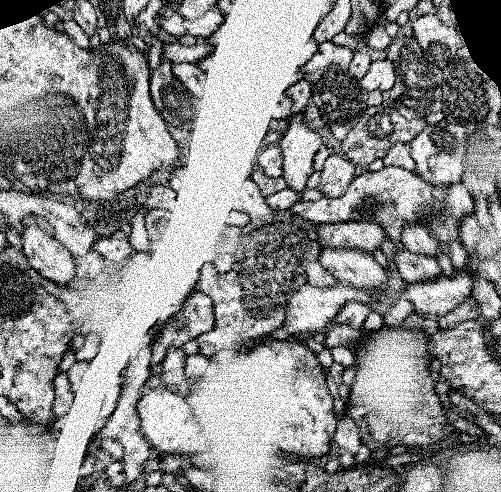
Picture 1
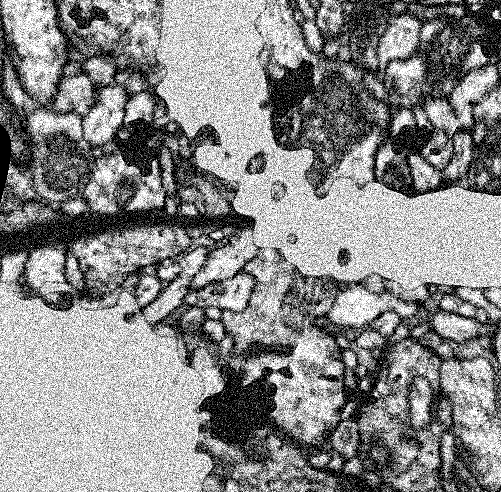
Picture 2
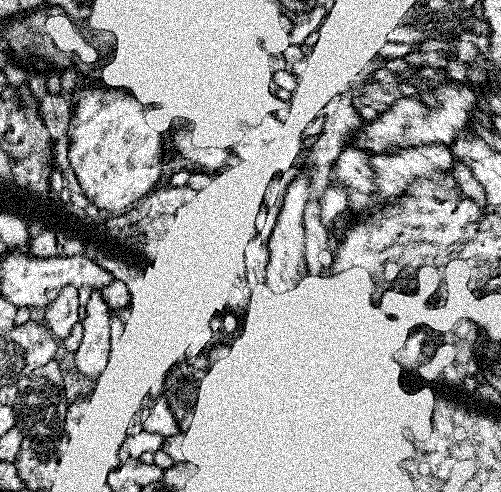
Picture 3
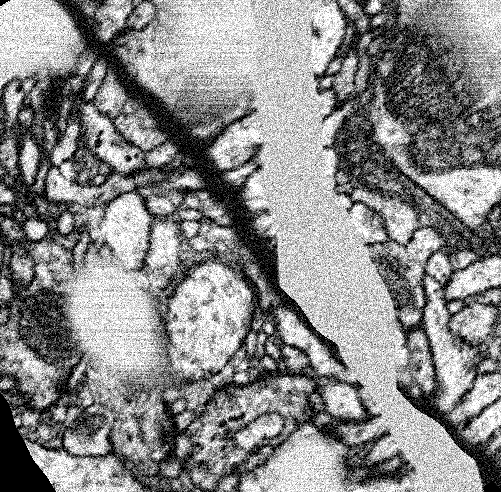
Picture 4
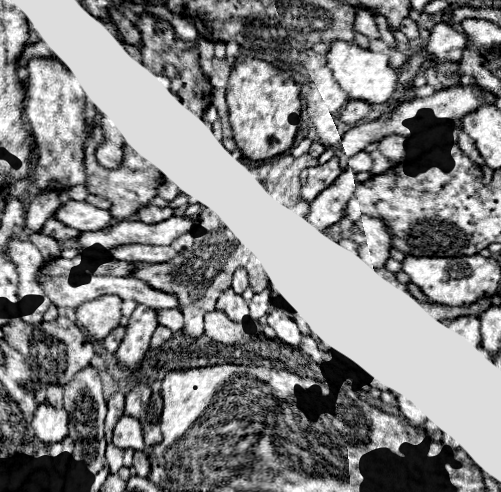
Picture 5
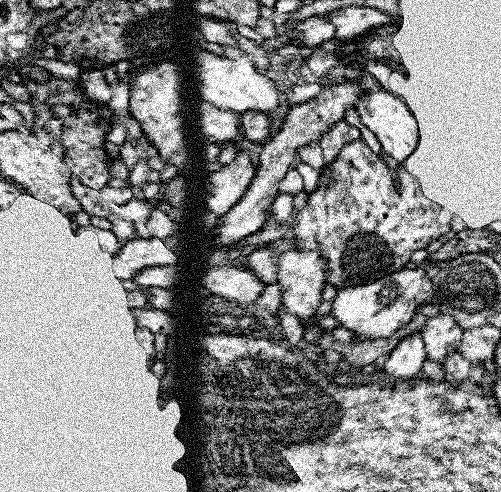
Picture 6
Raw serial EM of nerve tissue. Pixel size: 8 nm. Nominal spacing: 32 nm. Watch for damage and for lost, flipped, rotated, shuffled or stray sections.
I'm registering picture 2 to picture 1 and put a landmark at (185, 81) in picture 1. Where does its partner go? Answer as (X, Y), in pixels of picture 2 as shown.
(415, 175)

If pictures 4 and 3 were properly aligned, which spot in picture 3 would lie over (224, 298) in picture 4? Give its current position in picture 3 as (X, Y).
(123, 180)

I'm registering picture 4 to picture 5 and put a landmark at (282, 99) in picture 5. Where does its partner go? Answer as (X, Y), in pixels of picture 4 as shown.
(189, 305)

